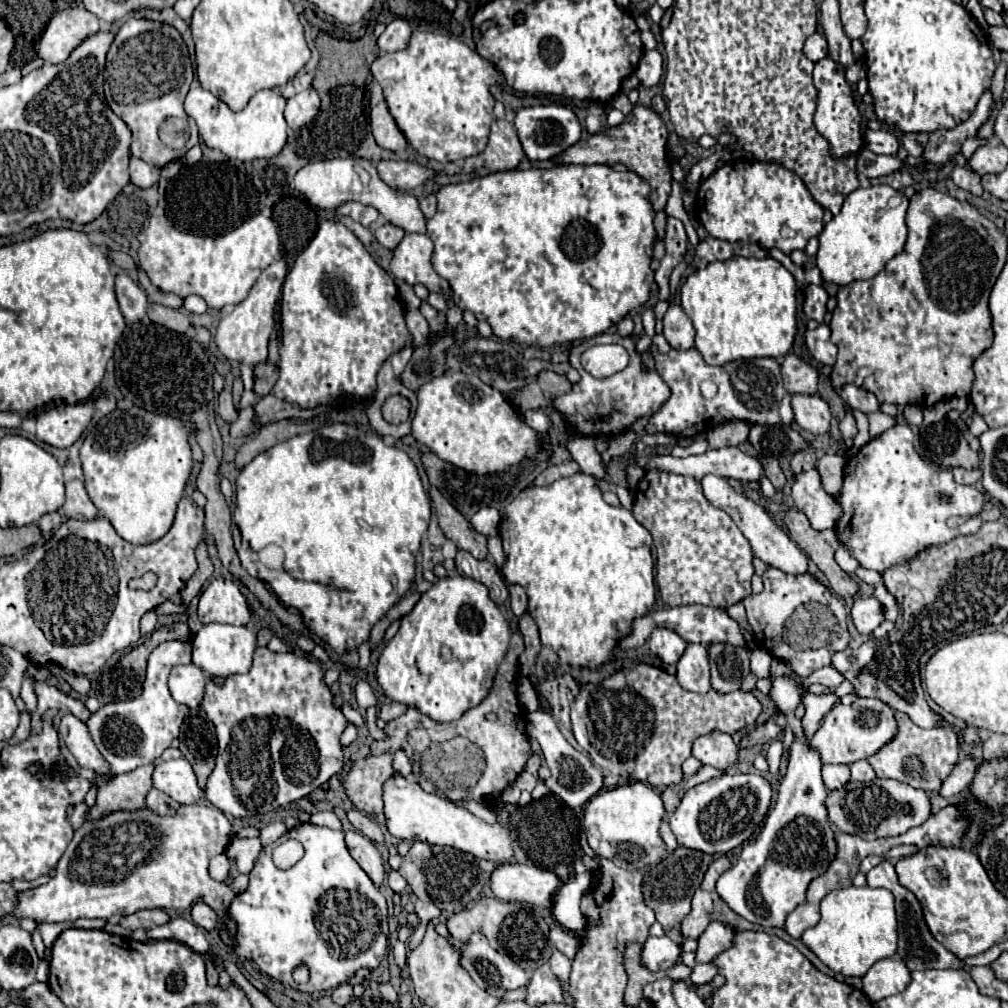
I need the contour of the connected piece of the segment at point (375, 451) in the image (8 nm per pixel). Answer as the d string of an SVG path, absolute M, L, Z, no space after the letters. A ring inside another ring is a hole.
M332 423L332 425L324 425L312 433L304 433L304 435L296 435L294 439L288 439L284 443L274 445L272 449L268 449L266 453L260 453L258 457L254 457L246 467L242 467L238 479L236 479L236 509L234 509L234 521L242 533L242 547L238 551L238 557L242 561L242 567L252 575L258 577L262 581L266 581L278 595L278 599L286 605L286 607L296 607L302 613L302 621L304 625L318 635L326 645L332 647L332 651L336 651L338 655L344 655L348 651L358 649L368 637L370 637L370 629L408 593L408 589L414 583L414 575L416 575L416 555L420 553L420 539L422 533L428 529L430 523L432 507L420 475L416 471L414 461L400 449L396 447L386 447L380 439L380 435L376 433L362 433L352 425L344 425L344 423ZM268 543L276 543L284 549L286 553L286 561L284 561L284 573L274 573L268 567L264 567L258 561L258 551L262 547L266 547ZM294 575L308 575L308 577L316 577L314 581L308 579L294 579ZM318 575L332 575L330 579L326 579L326 583L318 581Z

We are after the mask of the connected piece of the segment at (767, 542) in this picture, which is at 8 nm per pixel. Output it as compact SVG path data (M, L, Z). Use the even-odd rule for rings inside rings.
M706 475L702 479L702 491L704 491L704 497L718 509L726 511L732 521L740 527L740 531L744 533L744 537L750 541L752 545L752 551L756 557L760 557L766 565L772 565L772 567L778 567L786 573L792 573L792 575L800 575L800 573L806 573L808 571L808 563L806 563L806 555L796 547L796 543L790 541L790 537L770 519L770 515L764 511L762 505L754 503L752 499L748 499L744 493L738 493L726 479L722 477L716 477L716 475Z

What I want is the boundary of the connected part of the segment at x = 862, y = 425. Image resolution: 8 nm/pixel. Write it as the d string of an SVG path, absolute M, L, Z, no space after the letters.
M853 409L852 411L858 428L853 447L856 447L856 449L859 450L870 441L869 422L866 414L856 409Z

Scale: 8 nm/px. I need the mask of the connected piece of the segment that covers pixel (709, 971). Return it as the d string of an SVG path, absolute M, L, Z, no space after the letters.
M702 963L702 965L694 965L694 967L692 967L690 981L692 981L696 987L702 987L702 985L710 983L714 975L716 975L716 967L714 967L712 963Z

